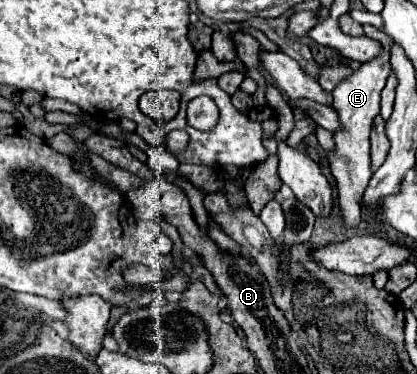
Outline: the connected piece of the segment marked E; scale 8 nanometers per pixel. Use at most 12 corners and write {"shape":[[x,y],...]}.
{"shape":[[381,50],[333,88],[343,122],[327,154],[343,218],[361,222],[369,132],[391,74]]}

